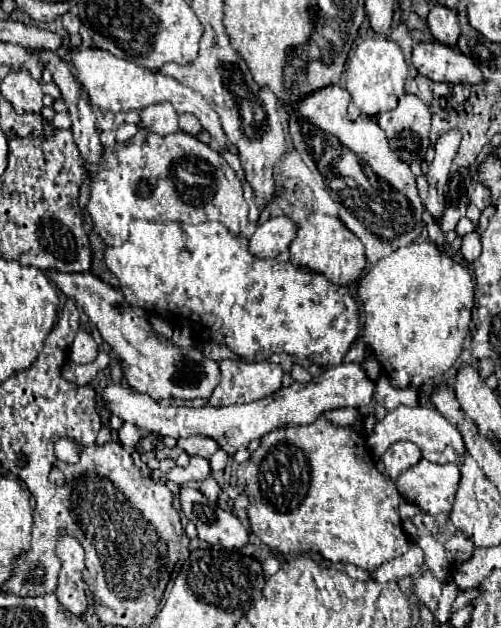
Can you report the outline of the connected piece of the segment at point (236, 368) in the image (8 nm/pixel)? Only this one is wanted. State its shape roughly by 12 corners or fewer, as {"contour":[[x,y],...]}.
{"contour":[[223,359],[215,407],[265,399],[281,389],[271,361]]}

